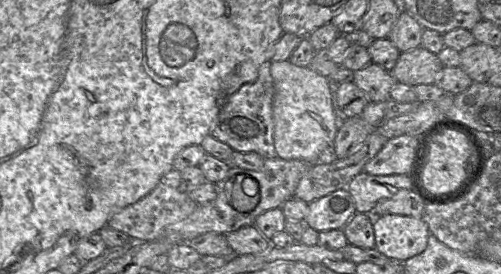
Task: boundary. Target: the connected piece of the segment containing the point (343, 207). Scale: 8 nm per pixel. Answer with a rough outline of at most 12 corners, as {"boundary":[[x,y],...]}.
{"boundary":[[347,188],[308,204],[304,224],[343,229],[357,213]]}

